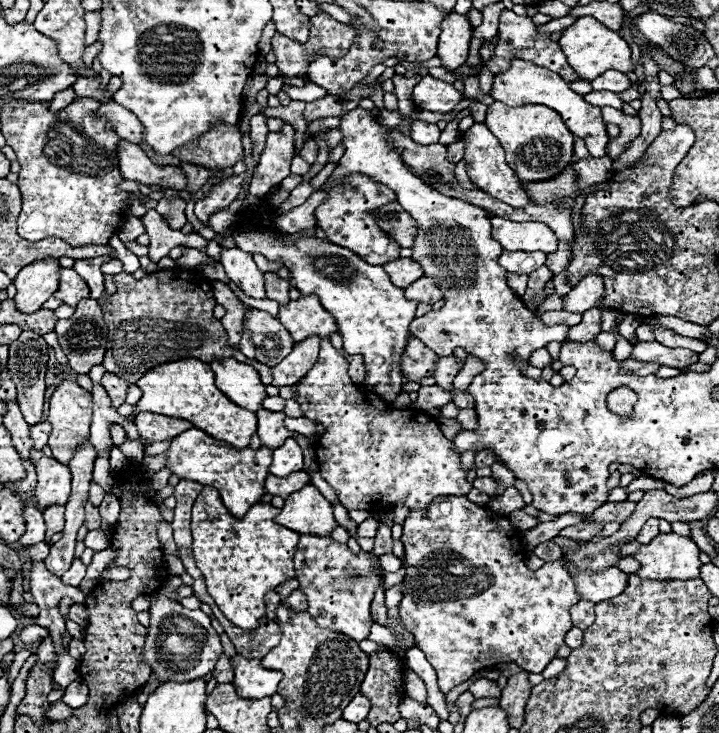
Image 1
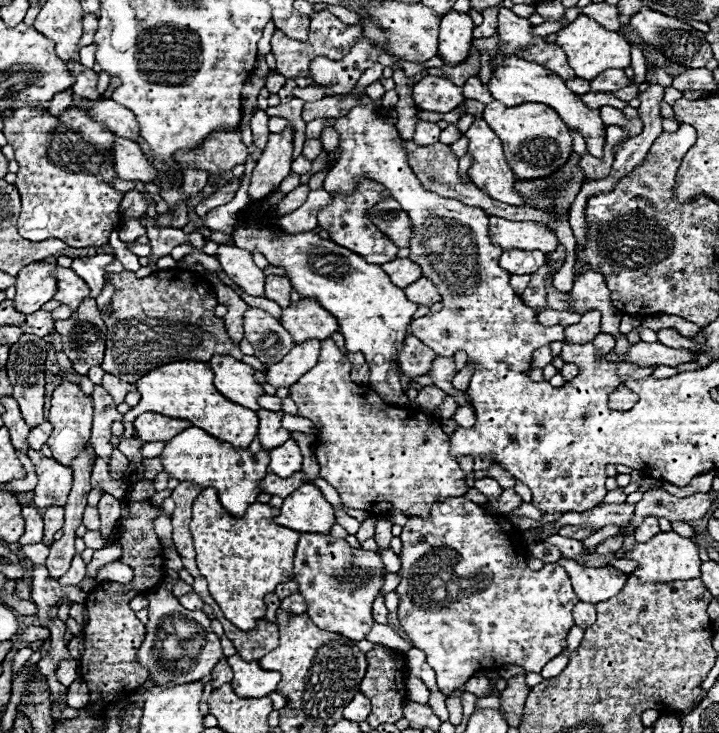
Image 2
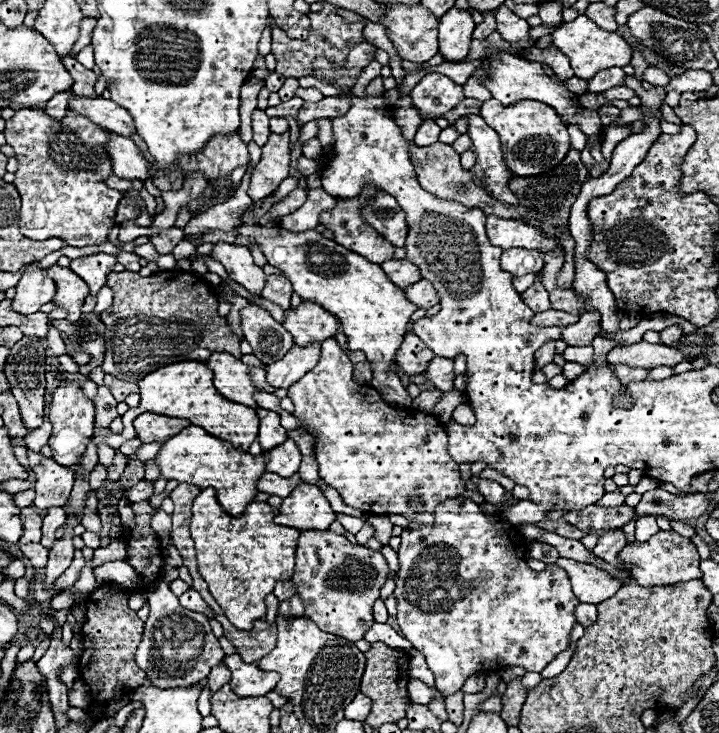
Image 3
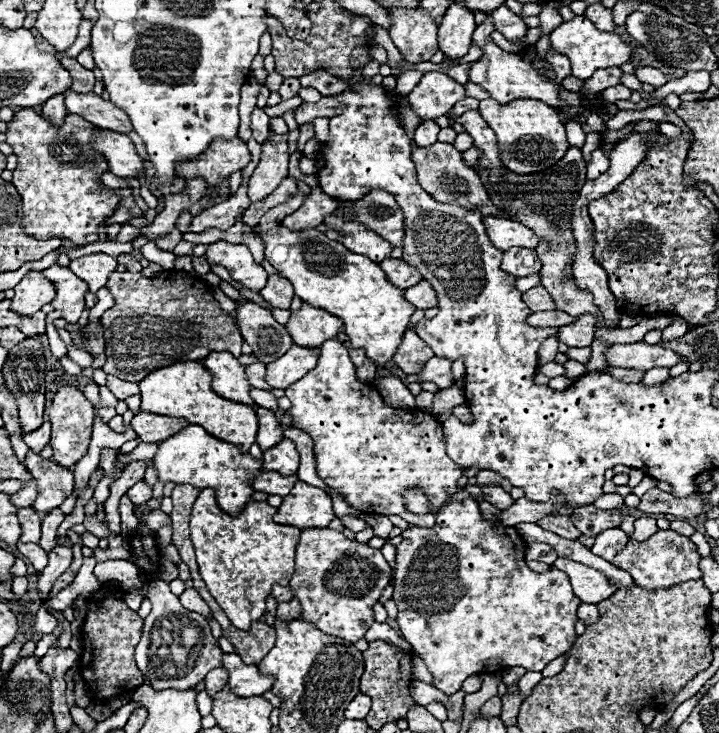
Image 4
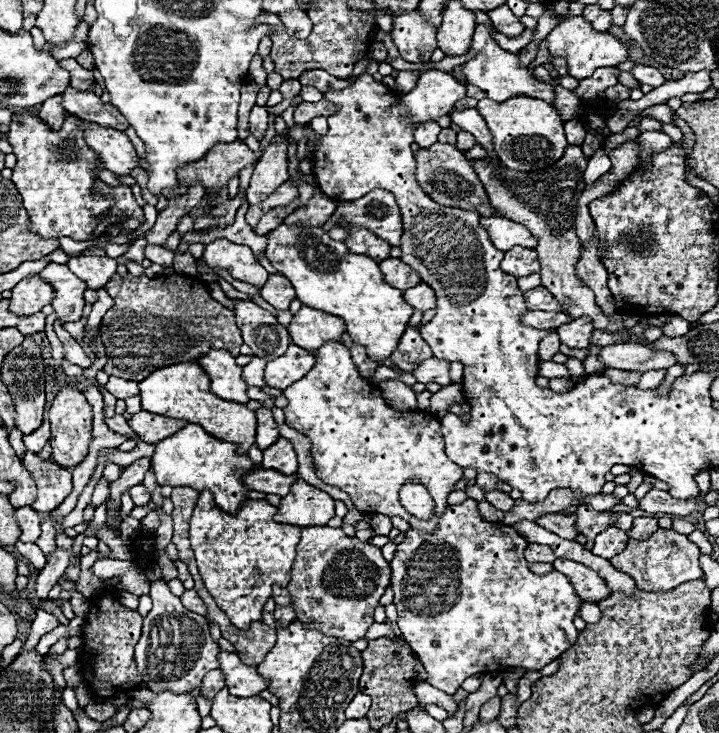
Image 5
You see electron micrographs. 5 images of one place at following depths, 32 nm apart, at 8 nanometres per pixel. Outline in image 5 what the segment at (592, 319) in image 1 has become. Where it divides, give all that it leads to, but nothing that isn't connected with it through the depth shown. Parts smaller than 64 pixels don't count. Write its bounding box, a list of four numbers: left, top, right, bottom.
[558,318,594,348]

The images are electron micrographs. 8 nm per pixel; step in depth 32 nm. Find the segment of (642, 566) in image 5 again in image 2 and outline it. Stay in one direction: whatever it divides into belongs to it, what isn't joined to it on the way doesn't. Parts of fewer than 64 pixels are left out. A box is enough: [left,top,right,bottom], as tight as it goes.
[622,532,700,584]

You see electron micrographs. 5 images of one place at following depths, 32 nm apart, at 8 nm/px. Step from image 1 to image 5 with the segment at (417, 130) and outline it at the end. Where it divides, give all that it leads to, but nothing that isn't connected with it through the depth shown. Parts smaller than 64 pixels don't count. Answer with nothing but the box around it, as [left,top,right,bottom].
[414,122,440,148]

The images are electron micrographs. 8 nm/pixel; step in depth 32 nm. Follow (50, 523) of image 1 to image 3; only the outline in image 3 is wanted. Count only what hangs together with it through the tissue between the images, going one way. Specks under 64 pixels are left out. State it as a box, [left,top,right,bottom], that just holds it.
[40,508,66,548]

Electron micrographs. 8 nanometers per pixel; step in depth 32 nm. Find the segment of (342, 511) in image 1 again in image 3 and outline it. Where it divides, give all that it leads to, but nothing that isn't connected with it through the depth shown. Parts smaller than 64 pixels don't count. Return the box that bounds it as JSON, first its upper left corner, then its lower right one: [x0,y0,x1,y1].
[336,514,364,534]

